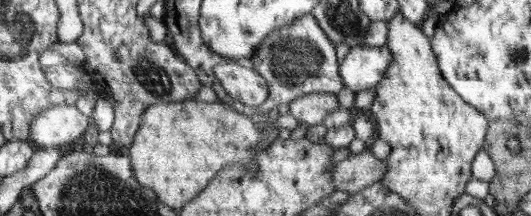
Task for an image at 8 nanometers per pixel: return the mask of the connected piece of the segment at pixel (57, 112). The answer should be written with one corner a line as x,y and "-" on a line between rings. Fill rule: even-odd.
75,104
51,106
35,116
30,139
36,148
67,150
69,146
82,141
91,126
94,126
92,117
83,115

